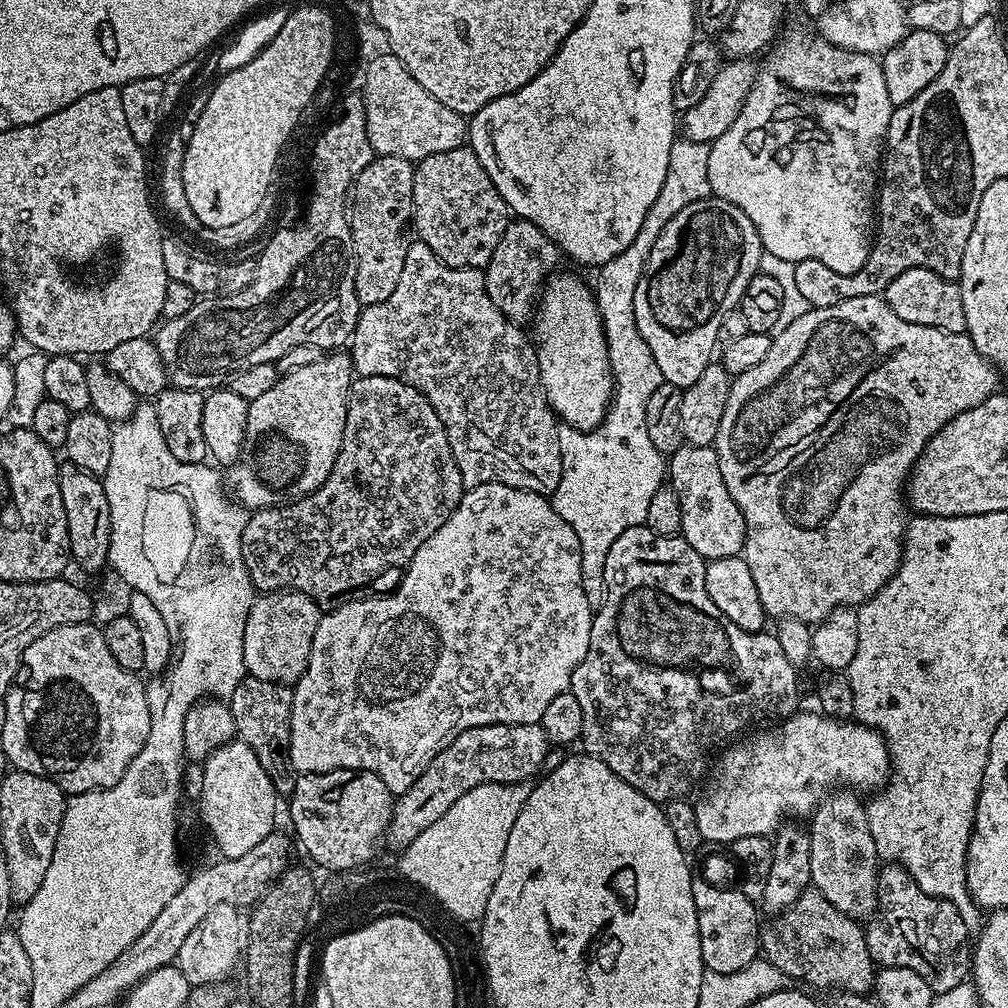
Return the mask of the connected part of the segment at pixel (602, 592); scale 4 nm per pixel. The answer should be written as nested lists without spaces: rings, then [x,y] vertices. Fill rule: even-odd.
[[[678,138],[670,146],[670,166],[666,170],[666,182],[654,198],[654,206],[646,210],[642,230],[638,238],[626,246],[618,258],[599,265],[594,283],[596,304],[604,318],[604,337],[608,343],[608,361],[612,367],[614,391],[612,403],[604,420],[588,432],[567,426],[558,427],[558,446],[562,454],[562,478],[551,492],[553,510],[578,534],[582,550],[582,590],[586,590],[586,602],[595,610],[601,608],[606,598],[606,554],[610,546],[618,542],[618,534],[644,524],[646,510],[650,510],[650,498],[665,483],[665,453],[650,442],[646,430],[646,402],[650,394],[664,383],[662,370],[650,354],[650,346],[642,338],[634,322],[634,290],[644,273],[650,250],[658,242],[658,234],[666,230],[666,222],[686,210],[690,202],[711,197],[710,147],[702,142]]]

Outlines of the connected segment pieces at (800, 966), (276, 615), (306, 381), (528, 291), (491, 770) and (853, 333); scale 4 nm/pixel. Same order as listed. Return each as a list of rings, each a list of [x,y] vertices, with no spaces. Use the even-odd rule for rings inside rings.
[[[809,890],[794,906],[763,925],[762,956],[793,981],[805,980],[820,988],[845,988],[848,994],[868,994],[873,991],[876,972],[864,933],[857,921],[843,916],[821,892]]]
[[[277,590],[261,595],[253,602],[244,623],[245,673],[266,682],[295,685],[310,662],[310,646],[321,615],[321,605],[301,592]]]
[[[344,350],[325,354],[311,366],[285,372],[266,394],[254,398],[248,405],[246,414],[246,434],[240,447],[240,456],[232,461],[228,472],[228,488],[231,499],[245,510],[258,508],[279,508],[293,500],[309,496],[330,474],[340,453],[342,438],[346,430],[346,410],[348,409],[348,389],[354,379],[351,355]]]
[[[513,219],[506,226],[498,246],[494,246],[487,268],[483,269],[486,290],[494,306],[498,306],[498,310],[513,322],[524,322],[527,316],[529,319],[540,299],[545,280],[557,271],[559,260],[562,260],[560,249],[542,234],[542,230],[538,230],[538,226],[534,226],[534,222]]]
[[[491,724],[490,726],[474,726],[442,754],[422,770],[418,782],[410,786],[398,797],[392,805],[392,817],[388,823],[386,844],[395,850],[403,850],[426,830],[426,826],[434,826],[462,794],[474,790],[474,786],[483,784],[523,784],[541,775],[540,767],[548,756],[550,745],[546,738],[546,730],[539,724]],[[540,772],[540,773],[539,773]],[[532,776],[532,777],[531,777]]]
[[[883,295],[846,298],[834,306],[809,308],[802,318],[794,318],[790,326],[779,329],[771,337],[766,358],[762,358],[758,366],[746,368],[741,376],[731,381],[725,413],[722,414],[714,443],[726,490],[730,490],[730,498],[738,502],[738,510],[742,510],[742,518],[746,522],[742,555],[746,566],[750,566],[754,586],[758,586],[758,598],[762,598],[765,617],[800,619],[809,626],[815,626],[835,608],[859,606],[878,594],[886,582],[890,582],[904,556],[904,529],[908,527],[910,519],[906,507],[906,485],[912,468],[930,438],[938,434],[946,422],[958,418],[958,414],[978,406],[978,402],[986,402],[986,398],[995,394],[998,390],[996,380],[997,368],[985,356],[978,354],[967,334],[902,322],[902,318],[890,310]]]

